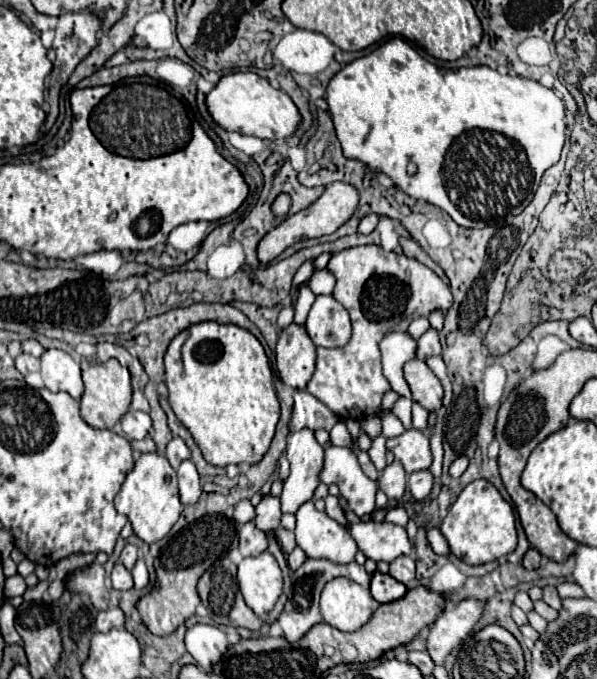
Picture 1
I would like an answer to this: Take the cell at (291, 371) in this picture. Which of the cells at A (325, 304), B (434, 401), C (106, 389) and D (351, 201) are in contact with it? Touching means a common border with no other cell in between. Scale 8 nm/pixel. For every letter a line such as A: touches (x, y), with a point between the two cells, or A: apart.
A: touches (310, 336)
B: apart
C: apart
D: apart

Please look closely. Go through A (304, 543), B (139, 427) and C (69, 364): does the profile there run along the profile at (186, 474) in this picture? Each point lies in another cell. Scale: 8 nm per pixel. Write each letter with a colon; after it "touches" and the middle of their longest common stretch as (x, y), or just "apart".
A: apart
B: apart
C: apart

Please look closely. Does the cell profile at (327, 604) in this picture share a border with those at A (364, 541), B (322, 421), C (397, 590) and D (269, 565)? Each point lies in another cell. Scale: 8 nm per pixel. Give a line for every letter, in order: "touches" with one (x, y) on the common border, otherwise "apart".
A: apart
B: apart
C: touches (373, 597)
D: apart

